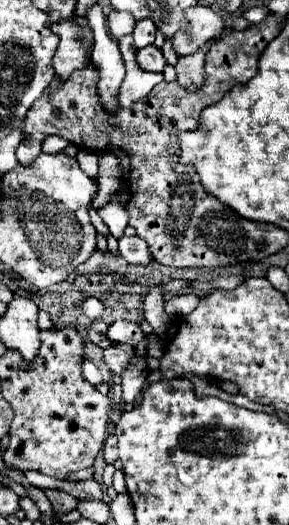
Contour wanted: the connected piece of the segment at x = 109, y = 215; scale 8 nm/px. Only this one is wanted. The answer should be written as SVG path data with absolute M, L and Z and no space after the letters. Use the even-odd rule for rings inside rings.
M121 191L113 193L111 201L103 205L103 211L99 211L99 217L109 227L111 235L115 235L117 239L123 235L129 219L127 219L127 205L121 203Z

